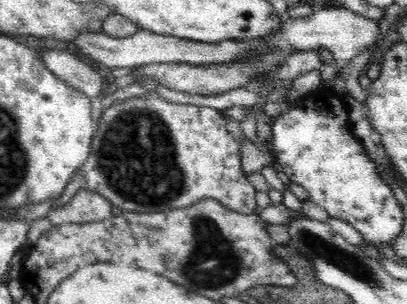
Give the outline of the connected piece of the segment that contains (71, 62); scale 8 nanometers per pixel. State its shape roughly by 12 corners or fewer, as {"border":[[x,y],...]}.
{"border":[[66,50],[42,51],[44,65],[90,100],[100,74]]}

